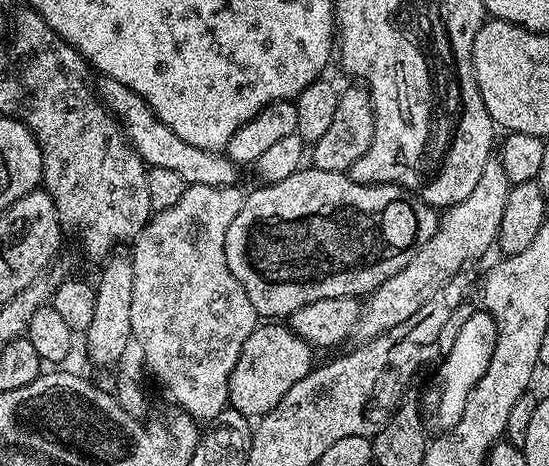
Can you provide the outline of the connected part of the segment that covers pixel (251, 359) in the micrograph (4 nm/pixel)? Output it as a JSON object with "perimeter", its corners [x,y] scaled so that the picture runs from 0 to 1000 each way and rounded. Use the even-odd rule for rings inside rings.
{"perimeter":[[[474,693],[441,736],[441,762],[434,762],[434,779],[426,779],[426,796],[419,805],[415,833],[415,869],[432,878],[443,895],[472,899],[483,895],[506,865],[514,865],[514,848],[543,822],[543,813],[557,813],[557,805],[572,790],[572,751],[541,715],[517,693]]]}

